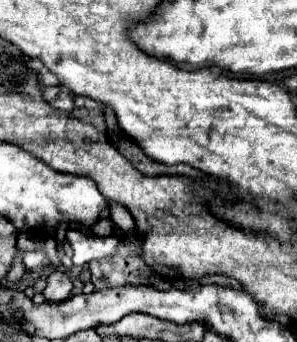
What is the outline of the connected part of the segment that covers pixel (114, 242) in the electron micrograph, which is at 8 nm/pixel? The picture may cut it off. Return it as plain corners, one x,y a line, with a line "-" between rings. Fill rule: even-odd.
70,230
66,234
66,240
70,242
72,246
72,262
76,266
82,266
82,264
88,264
90,260
94,258
104,258
114,254
116,250
120,250
122,254
128,254
128,252
140,252
140,242
142,242
142,236
136,236
134,244
126,246
122,242
122,234
120,238
114,236
106,236
101,238
96,234
88,234
88,232
82,232
82,230

